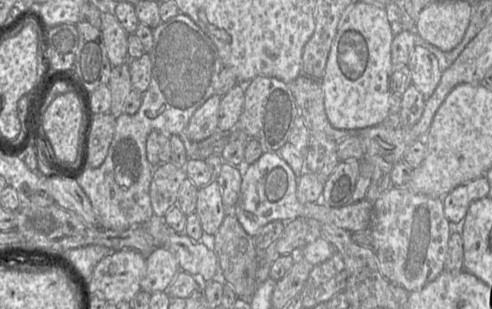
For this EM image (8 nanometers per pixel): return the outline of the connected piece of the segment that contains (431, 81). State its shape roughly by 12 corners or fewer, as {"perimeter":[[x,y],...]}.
{"perimeter":[[415,45],[407,66],[412,84],[426,99],[443,72],[437,58]]}

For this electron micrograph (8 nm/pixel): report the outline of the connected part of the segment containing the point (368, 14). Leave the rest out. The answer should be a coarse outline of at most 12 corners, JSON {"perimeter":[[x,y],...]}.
{"perimeter":[[383,6],[343,14],[320,79],[335,129],[389,114]]}

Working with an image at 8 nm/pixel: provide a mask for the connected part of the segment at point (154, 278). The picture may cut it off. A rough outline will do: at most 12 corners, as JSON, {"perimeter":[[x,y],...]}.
{"perimeter":[[165,247],[146,255],[141,290],[165,292],[180,271]]}

